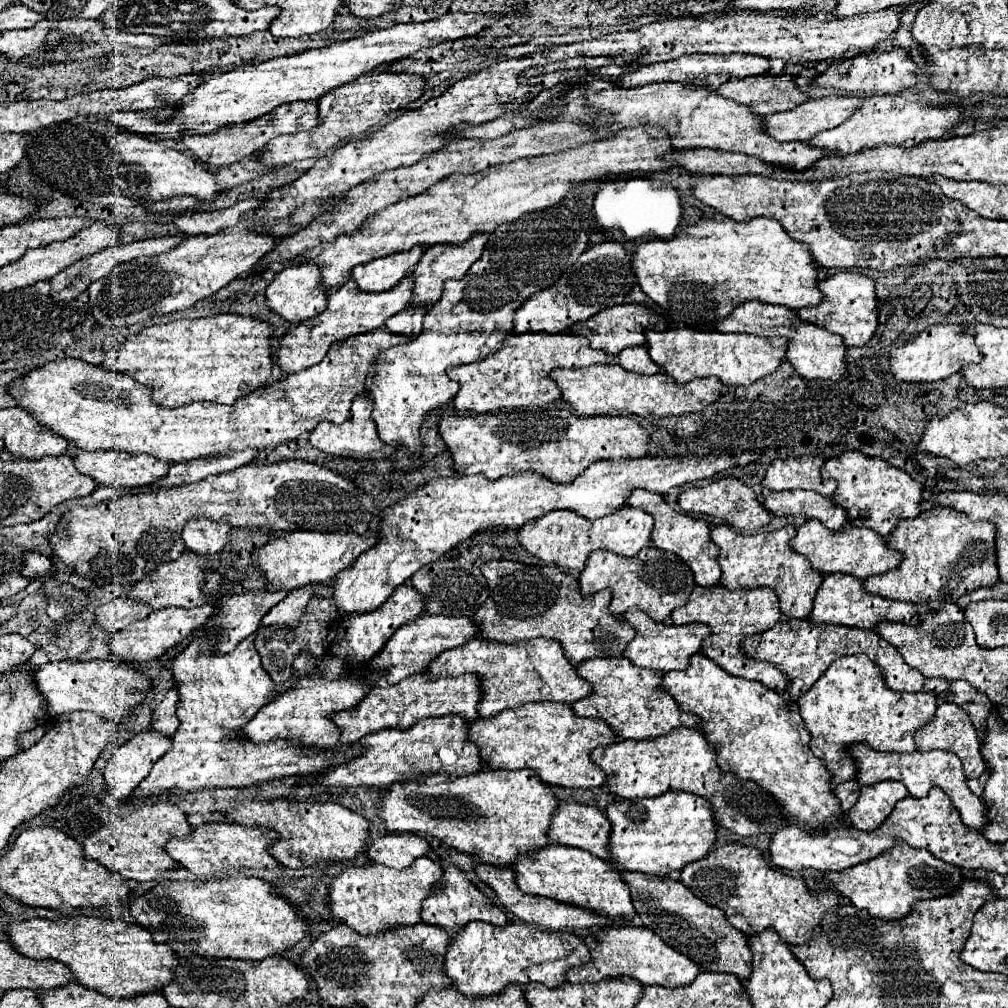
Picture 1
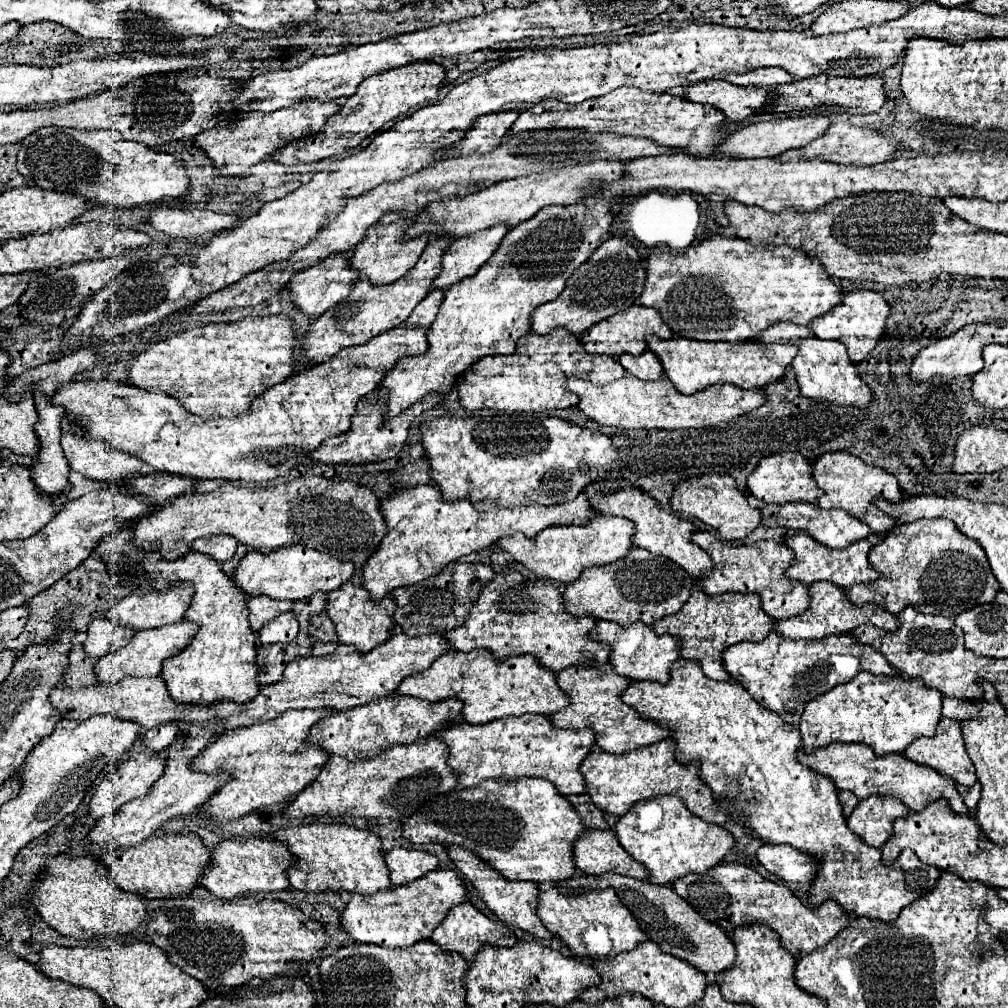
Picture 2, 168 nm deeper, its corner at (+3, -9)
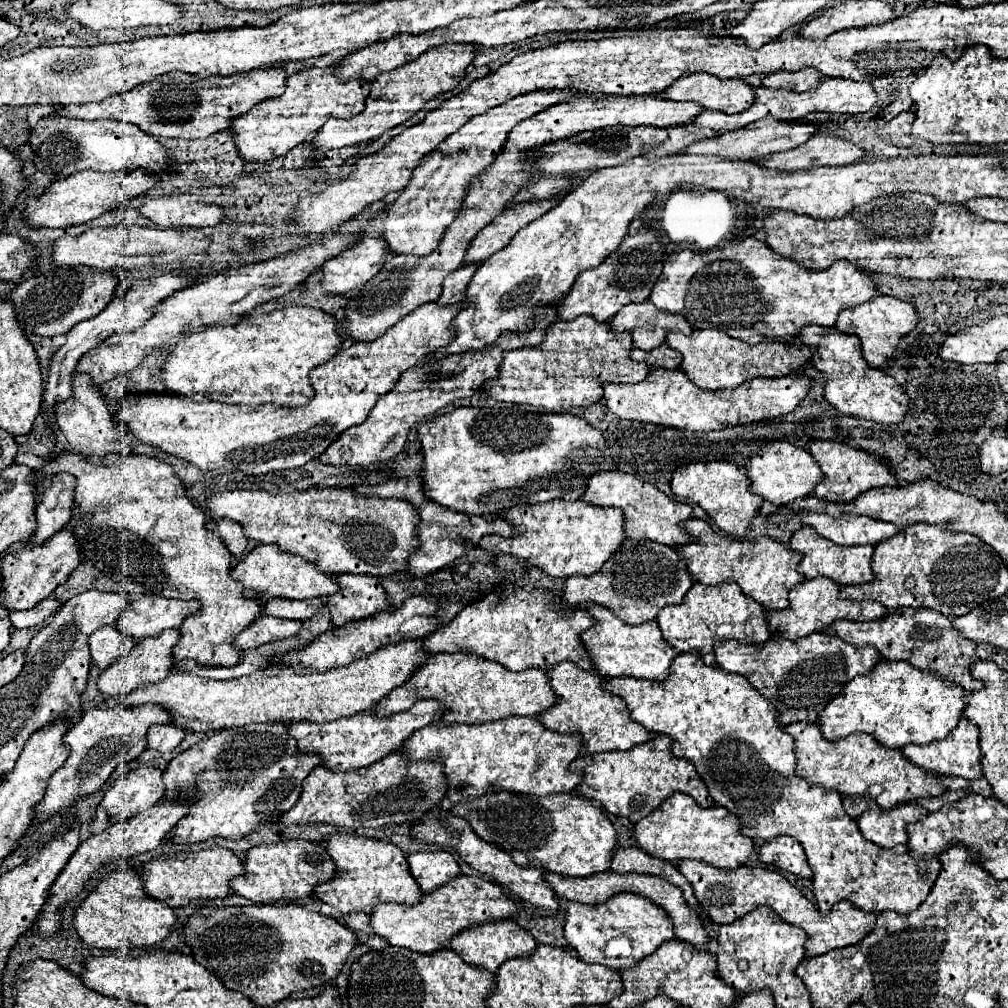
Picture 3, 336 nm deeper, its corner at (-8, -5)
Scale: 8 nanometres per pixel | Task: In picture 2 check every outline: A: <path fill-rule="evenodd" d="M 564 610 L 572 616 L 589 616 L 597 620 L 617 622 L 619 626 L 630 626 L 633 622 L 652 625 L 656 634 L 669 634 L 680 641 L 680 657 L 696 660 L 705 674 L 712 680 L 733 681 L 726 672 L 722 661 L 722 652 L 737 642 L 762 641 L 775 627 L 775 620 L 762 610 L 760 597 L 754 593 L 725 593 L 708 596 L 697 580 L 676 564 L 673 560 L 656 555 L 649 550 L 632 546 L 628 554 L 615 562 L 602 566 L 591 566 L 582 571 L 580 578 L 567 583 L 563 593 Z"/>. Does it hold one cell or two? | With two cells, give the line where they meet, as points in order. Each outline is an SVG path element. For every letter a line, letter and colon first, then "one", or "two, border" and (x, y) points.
A: two, border (696, 580), (691, 585), (687, 600), (679, 609), (671, 614), (660, 617), (651, 624)

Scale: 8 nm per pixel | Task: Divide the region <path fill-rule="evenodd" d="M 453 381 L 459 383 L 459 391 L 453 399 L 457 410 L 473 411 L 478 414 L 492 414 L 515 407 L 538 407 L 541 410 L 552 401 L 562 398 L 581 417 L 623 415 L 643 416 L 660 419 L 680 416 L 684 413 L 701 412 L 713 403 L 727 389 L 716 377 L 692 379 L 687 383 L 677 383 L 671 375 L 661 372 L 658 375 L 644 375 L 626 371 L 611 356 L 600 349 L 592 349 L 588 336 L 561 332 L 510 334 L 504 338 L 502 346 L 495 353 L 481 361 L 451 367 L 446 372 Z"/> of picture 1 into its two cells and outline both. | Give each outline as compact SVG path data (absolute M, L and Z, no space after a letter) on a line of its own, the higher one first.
M561 332L510 334L495 353L481 361L458 365L448 369L447 376L459 383L459 391L453 399L457 410L492 414L515 407L538 407L541 410L560 398L557 382L549 378L556 368L582 368L595 364L610 364L611 356L600 349L592 349L588 336Z
M617 362L595 364L582 368L556 368L549 373L549 378L557 382L560 396L581 417L623 415L643 416L660 419L669 416L680 416L684 413L701 412L713 403L727 389L716 377L692 379L687 383L677 383L671 375L661 372L658 375L644 375L626 371Z

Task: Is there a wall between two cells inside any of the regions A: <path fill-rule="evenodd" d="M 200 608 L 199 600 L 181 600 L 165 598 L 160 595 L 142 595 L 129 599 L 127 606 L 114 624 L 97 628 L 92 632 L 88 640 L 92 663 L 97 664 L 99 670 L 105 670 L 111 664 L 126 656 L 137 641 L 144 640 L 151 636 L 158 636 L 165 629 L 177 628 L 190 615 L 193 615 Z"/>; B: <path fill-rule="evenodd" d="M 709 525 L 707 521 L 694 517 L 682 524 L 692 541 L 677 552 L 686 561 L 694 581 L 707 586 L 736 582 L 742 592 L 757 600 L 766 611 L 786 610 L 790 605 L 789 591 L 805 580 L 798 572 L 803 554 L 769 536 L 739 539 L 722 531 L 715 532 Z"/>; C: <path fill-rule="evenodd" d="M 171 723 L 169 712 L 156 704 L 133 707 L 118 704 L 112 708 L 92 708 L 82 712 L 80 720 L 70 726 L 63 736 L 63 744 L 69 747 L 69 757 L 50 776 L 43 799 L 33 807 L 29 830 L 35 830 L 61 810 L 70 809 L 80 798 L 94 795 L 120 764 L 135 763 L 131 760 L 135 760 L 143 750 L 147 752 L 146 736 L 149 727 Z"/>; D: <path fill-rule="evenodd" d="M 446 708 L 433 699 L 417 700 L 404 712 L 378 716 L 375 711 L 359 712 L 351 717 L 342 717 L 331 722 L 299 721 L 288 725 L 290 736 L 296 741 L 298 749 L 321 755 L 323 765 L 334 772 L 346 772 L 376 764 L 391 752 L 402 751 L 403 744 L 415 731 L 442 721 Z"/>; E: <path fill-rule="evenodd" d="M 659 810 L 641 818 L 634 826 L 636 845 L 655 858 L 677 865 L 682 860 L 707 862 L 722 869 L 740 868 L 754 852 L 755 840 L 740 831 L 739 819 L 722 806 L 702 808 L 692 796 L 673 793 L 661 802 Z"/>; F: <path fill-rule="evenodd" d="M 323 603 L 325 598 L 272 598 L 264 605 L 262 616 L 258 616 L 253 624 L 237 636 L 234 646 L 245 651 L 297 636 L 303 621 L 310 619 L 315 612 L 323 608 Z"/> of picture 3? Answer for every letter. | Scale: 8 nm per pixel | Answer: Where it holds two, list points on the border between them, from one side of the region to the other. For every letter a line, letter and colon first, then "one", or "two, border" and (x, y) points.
A: two, border (116, 623), (116, 627), (120, 631), (125, 635), (131, 635), (137, 640)
B: one
C: one
D: one
E: one
F: two, border (262, 615), (282, 618), (302, 621)

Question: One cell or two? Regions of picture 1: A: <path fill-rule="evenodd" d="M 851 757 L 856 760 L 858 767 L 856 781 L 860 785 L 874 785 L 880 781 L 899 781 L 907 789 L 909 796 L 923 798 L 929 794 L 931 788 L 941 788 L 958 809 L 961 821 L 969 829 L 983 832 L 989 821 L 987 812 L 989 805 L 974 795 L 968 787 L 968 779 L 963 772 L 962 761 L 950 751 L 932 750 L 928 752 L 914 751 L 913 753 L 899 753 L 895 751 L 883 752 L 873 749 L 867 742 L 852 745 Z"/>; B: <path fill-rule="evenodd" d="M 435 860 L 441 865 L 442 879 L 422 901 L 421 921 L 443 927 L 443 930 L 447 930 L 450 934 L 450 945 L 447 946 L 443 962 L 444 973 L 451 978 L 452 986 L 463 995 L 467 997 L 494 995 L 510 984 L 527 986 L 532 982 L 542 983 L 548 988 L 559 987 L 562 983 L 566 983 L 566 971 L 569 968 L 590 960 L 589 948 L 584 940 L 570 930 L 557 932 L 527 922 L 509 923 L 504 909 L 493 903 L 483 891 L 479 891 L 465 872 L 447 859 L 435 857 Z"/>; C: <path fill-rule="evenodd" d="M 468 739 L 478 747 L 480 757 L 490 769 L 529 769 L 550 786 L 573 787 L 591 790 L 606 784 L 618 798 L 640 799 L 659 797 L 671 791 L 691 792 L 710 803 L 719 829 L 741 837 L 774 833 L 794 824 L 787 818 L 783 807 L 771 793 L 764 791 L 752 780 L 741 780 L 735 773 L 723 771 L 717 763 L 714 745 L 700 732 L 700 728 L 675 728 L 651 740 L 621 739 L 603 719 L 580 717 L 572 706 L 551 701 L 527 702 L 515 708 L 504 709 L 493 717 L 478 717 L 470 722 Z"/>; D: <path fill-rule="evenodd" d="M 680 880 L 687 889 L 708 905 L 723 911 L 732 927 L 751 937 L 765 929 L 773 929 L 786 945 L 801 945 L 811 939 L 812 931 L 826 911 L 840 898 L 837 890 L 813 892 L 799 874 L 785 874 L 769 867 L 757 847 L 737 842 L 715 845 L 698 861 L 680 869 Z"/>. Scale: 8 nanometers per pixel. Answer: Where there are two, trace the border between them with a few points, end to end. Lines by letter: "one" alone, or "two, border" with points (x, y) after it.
A: one
B: two, border (507, 922), (493, 924), (482, 920), (471, 920), (450, 934)
C: two, border (620, 739), (609, 745), (599, 746), (590, 754), (590, 758), (606, 775), (606, 783)
D: one

